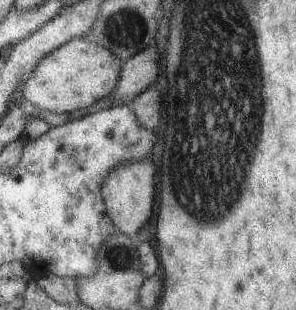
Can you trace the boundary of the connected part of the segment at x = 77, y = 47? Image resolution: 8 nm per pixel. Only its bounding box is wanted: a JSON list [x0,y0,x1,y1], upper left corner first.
[23,37,119,115]

